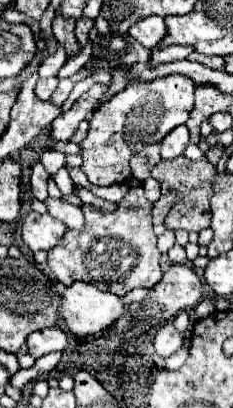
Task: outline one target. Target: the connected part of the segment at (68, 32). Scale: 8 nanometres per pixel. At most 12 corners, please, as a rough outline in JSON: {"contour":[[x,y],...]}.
{"contour":[[56,16],[54,38],[64,44],[72,58],[80,52],[74,40],[76,20]]}

